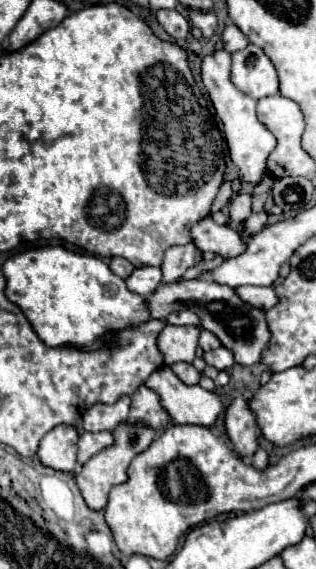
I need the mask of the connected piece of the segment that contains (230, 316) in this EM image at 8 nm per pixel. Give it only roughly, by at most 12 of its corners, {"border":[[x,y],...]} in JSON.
{"border":[[208,278],[160,284],[152,318],[188,308],[250,366],[270,340],[262,308]]}

